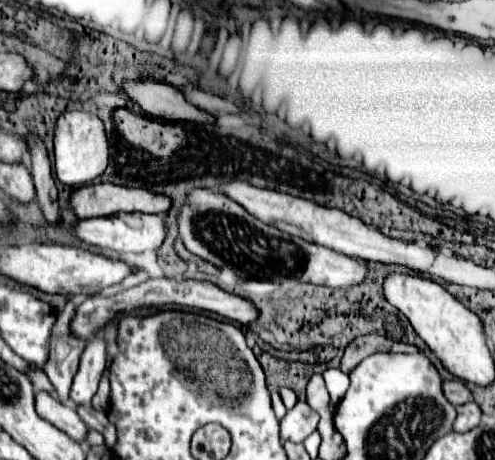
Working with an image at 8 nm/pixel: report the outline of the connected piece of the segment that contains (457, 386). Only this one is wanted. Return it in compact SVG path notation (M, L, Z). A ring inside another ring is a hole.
M444 381L444 393L454 405L464 405L472 399L470 389L464 385L464 381Z

